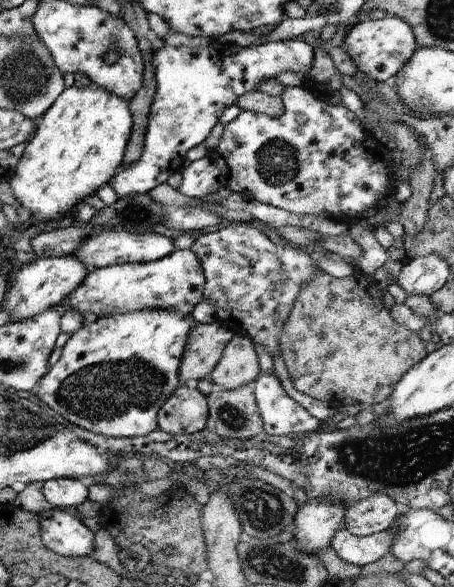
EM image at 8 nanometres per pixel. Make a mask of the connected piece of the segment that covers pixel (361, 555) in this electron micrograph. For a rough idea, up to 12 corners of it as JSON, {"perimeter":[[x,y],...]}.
{"perimeter":[[390,527],[357,536],[342,528],[333,555],[358,567],[391,551]]}

